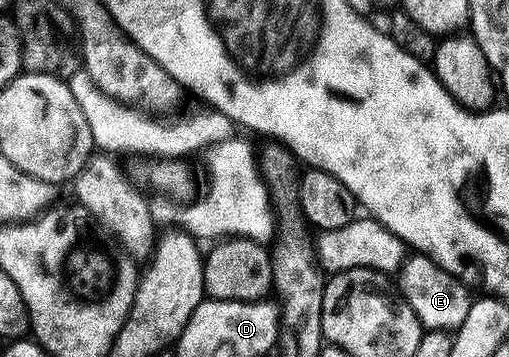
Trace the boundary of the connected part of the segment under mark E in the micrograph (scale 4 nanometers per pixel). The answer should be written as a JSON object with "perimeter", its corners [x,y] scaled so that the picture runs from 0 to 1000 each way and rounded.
{"perimeter":[[[811,706],[788,737],[788,754],[776,779],[784,821],[796,849],[815,874],[837,927],[896,927],[917,896],[917,874],[927,863],[931,838],[921,835],[923,804],[906,782],[882,768],[855,725],[825,706]]]}

